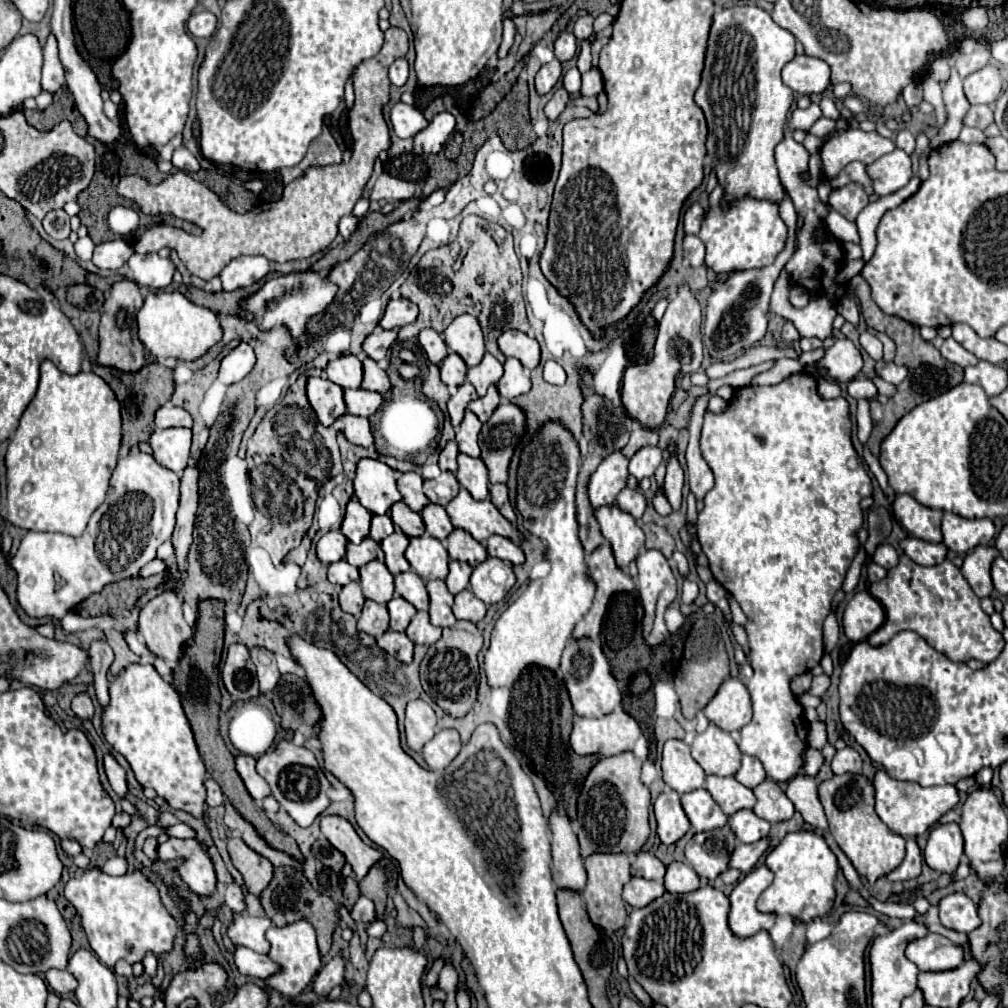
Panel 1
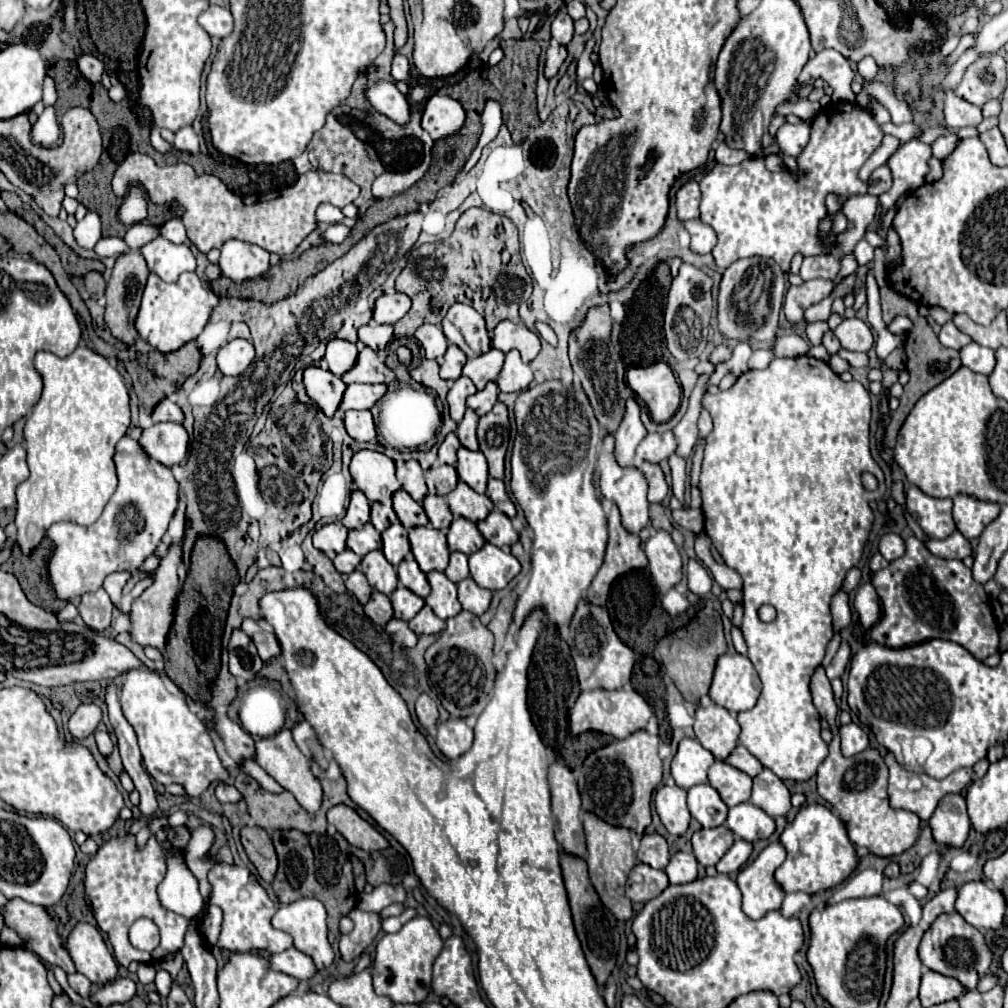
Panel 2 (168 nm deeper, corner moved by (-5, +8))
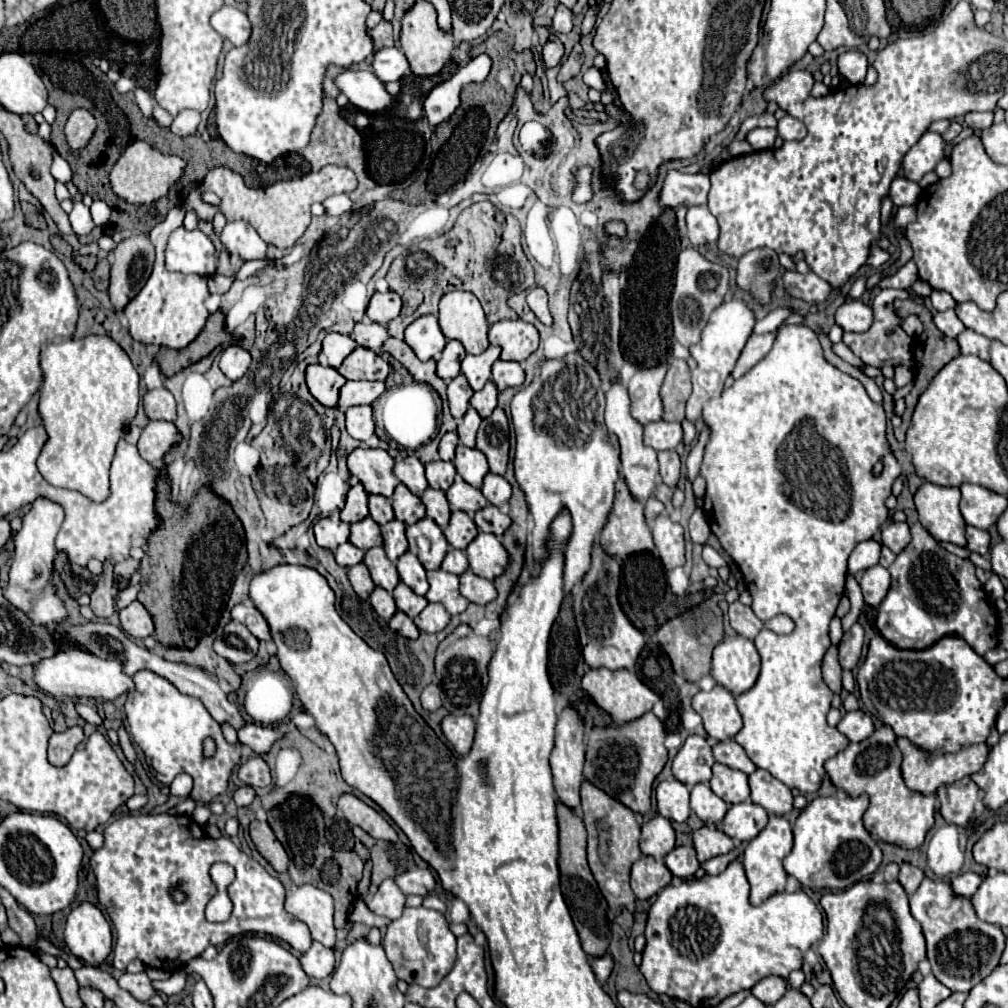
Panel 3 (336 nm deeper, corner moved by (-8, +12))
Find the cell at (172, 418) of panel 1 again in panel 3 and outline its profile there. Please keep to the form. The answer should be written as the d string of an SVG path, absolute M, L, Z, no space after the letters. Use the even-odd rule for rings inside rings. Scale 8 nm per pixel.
M167 388L147 390L143 396L143 406L149 420L175 420L175 398Z

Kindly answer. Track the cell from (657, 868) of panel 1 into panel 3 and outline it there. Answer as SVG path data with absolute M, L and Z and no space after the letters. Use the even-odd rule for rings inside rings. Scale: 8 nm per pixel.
M661 814L653 816L641 826L641 852L663 860L675 848L675 830L667 818Z

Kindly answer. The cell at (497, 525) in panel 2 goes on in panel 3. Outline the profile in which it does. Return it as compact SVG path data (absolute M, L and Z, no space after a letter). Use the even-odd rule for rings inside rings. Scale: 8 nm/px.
M487 504L485 508L477 510L473 518L475 518L475 526L479 530L491 532L495 536L501 536L511 524L511 518L507 514L503 514L503 512L499 512L499 508L493 506L493 504Z

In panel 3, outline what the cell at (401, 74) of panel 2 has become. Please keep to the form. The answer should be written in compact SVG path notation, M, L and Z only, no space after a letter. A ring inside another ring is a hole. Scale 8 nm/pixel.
M381 48L373 54L371 70L381 82L393 82L409 70L409 62L399 48Z

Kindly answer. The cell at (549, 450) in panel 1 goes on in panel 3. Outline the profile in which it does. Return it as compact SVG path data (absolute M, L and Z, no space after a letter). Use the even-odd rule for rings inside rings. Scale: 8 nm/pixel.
M567 354L565 360L543 360L539 374L533 382L517 392L511 400L511 416L517 434L517 454L515 454L515 478L527 496L527 504L533 518L533 556L541 560L545 554L545 540L549 538L549 524L561 508L569 508L573 518L573 534L565 550L565 592L569 592L589 570L591 548L597 540L605 516L613 506L613 486L619 476L619 440L615 434L609 434L603 422L605 392L597 370L579 354Z

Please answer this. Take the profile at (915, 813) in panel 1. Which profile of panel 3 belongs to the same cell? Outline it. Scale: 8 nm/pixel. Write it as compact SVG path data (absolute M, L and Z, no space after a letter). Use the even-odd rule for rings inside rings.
M899 738L897 740L901 752L903 752L903 766L901 766L901 772L903 772L903 778L905 778L905 784L913 790L913 792L921 792L921 794L933 794L937 792L937 788L941 784L951 784L951 782L957 782L965 776L971 776L975 774L977 770L981 770L981 764L987 760L987 754L989 754L989 748L987 744L973 744L973 746L967 746L967 748L961 748L959 752L945 752L945 754L929 754L925 750L921 750L919 746L915 746L911 740L907 738Z

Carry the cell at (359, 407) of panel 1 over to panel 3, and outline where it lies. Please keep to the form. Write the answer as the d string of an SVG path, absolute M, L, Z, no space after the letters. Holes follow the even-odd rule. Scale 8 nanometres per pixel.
M347 382L341 388L339 394L339 410L345 412L349 406L359 406L359 404L373 404L381 394L385 392L383 382Z

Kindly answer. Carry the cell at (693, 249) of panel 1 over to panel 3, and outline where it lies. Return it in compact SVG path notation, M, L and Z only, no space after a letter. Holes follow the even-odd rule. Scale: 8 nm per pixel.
M691 206L687 210L685 224L687 224L687 236L693 246L713 244L717 240L719 226L707 206Z

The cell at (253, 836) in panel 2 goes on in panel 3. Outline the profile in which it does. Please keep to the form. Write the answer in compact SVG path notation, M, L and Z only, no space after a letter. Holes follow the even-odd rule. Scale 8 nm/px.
M253 820L251 826L249 826L249 834L251 834L251 840L255 842L259 854L267 862L271 862L277 872L285 872L287 866L289 866L289 856L287 856L285 848L281 846L281 842L275 838L269 824Z

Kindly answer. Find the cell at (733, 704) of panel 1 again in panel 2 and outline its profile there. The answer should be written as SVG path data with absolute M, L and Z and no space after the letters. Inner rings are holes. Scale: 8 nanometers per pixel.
M724 654L718 658L712 688L708 692L714 704L726 708L732 714L740 714L754 708L760 690L760 678L748 656Z

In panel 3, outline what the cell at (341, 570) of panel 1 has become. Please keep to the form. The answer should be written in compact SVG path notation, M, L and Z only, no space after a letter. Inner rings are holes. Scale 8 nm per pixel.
M345 542L341 544L337 550L335 550L335 560L339 566L343 568L351 568L355 564L359 564L363 560L365 552L361 552L357 546L353 546L351 542Z

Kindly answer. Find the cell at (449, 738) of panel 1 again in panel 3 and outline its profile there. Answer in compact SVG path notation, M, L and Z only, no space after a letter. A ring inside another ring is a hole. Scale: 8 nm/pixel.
M445 716L441 722L445 738L453 744L453 748L465 756L473 746L473 734L475 734L475 722L471 716Z

